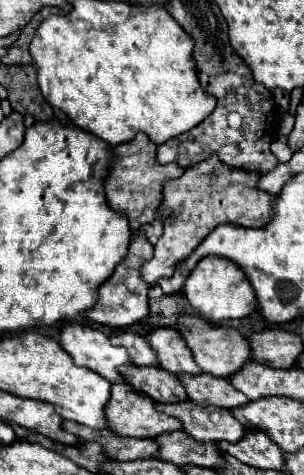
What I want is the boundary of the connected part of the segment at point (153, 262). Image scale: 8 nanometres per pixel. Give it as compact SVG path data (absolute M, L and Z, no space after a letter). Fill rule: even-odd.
M210 156L190 168L176 178L162 182L162 206L160 212L170 210L164 218L164 234L154 246L154 256L142 264L140 274L144 282L150 286L158 284L162 278L170 278L184 258L192 254L192 250L220 224L236 224L236 226L248 226L248 228L260 228L266 226L266 222L272 220L272 200L268 192L262 194L262 190L256 188L258 174L230 168L218 160L218 156Z

